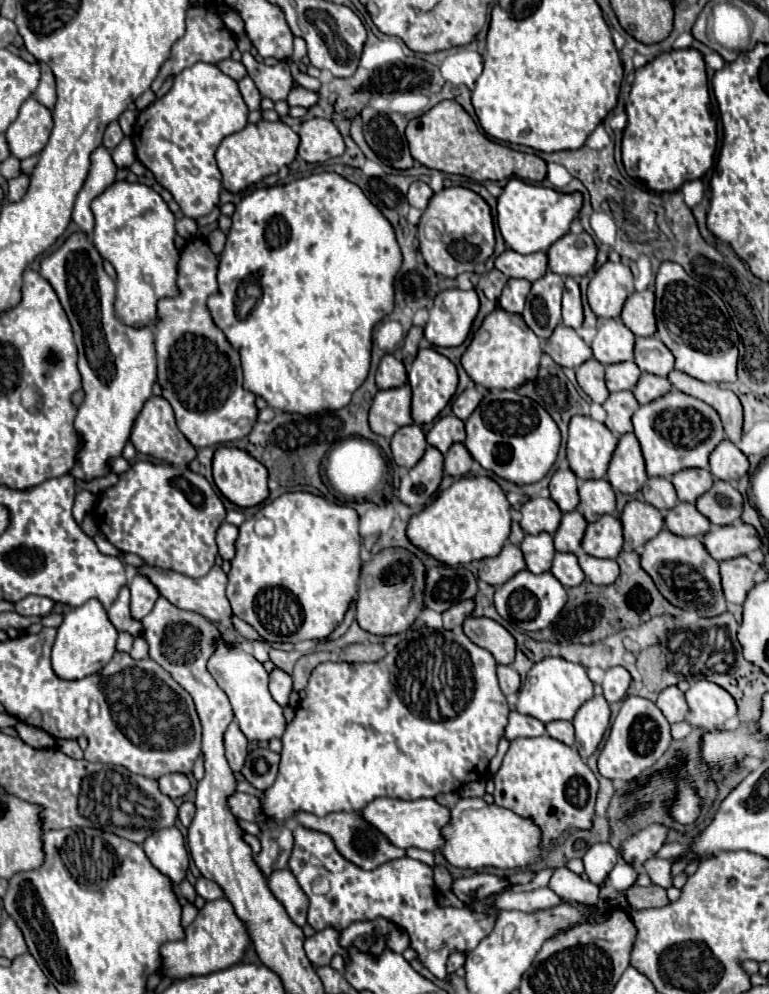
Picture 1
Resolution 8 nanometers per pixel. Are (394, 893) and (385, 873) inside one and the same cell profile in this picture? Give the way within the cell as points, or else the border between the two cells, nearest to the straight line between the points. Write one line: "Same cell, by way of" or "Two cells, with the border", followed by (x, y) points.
Same cell, by way of (389, 883)

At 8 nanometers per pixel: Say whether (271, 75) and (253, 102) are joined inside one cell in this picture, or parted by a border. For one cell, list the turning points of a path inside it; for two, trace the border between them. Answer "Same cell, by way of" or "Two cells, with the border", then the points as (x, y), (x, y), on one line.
Two cells, with the border (248, 75), (253, 79), (253, 82), (255, 82), (255, 86), (257, 86), (257, 88), (259, 89), (259, 92), (261, 93), (262, 97)

